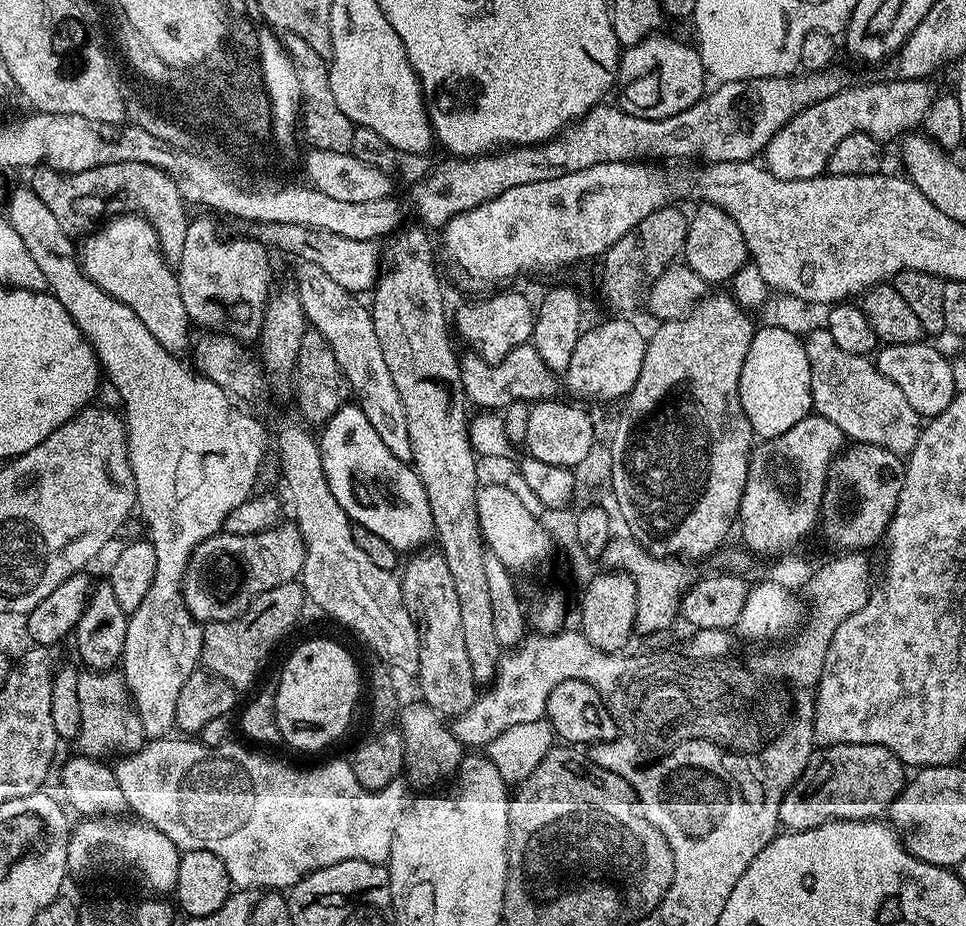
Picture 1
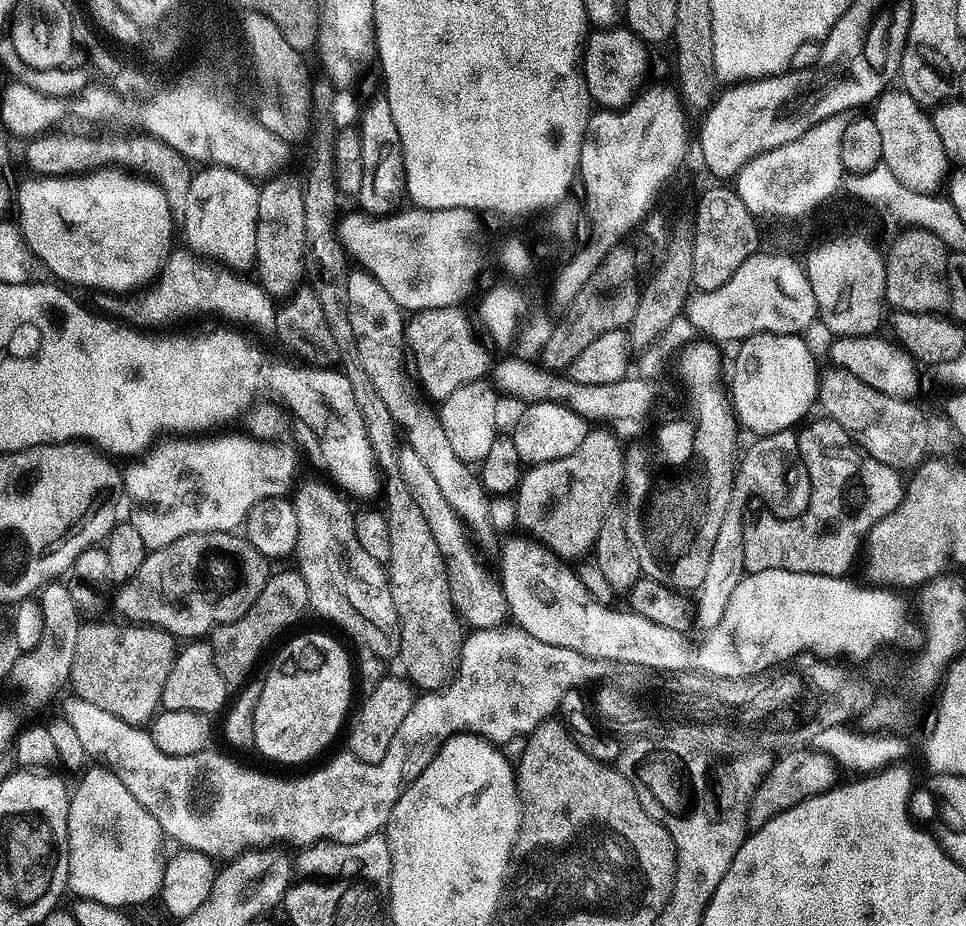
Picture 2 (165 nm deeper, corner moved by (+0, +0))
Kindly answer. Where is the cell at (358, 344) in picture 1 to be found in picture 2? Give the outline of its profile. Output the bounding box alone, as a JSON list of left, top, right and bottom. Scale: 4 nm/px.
[400,446,509,629]

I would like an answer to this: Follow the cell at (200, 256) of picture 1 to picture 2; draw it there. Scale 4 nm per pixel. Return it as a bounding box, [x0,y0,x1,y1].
[184,166,260,270]

